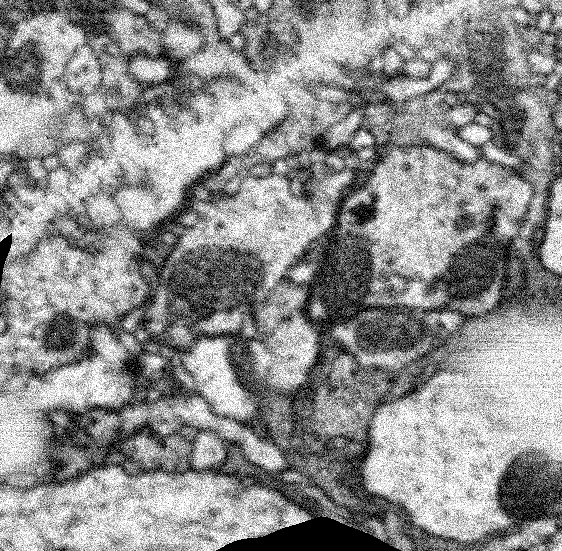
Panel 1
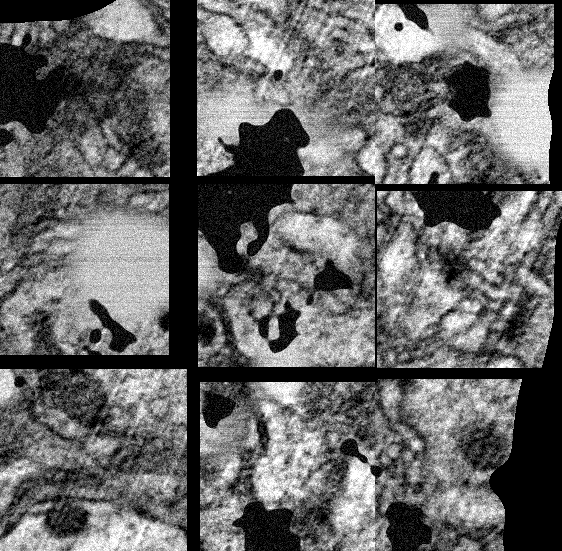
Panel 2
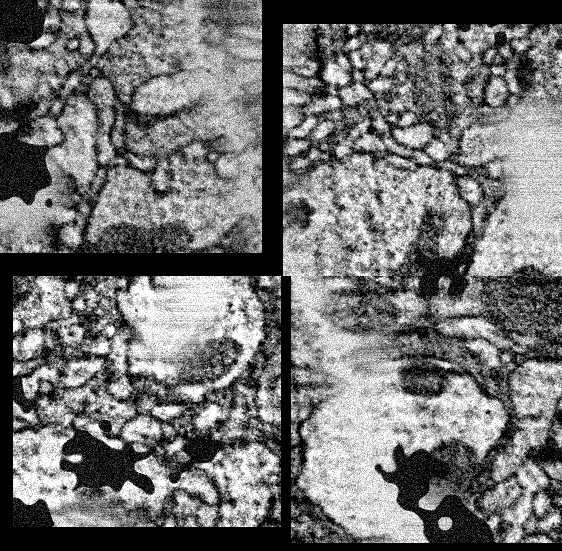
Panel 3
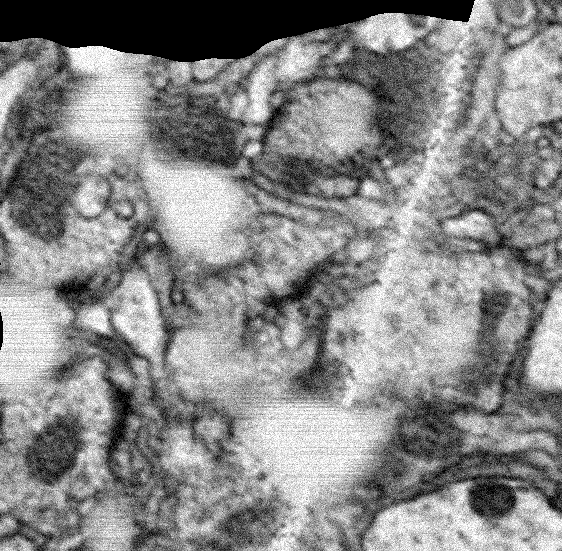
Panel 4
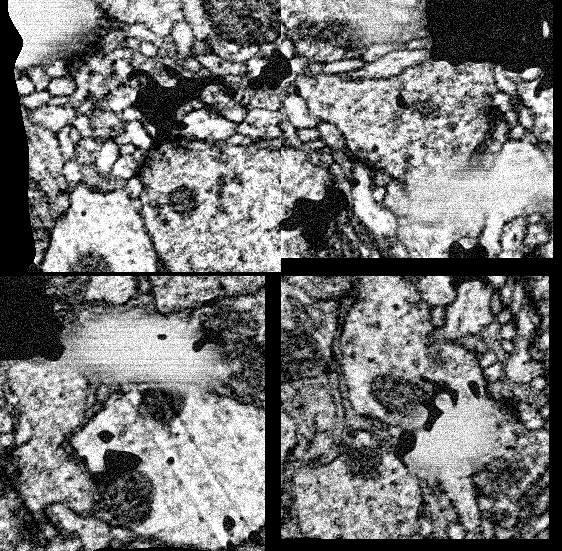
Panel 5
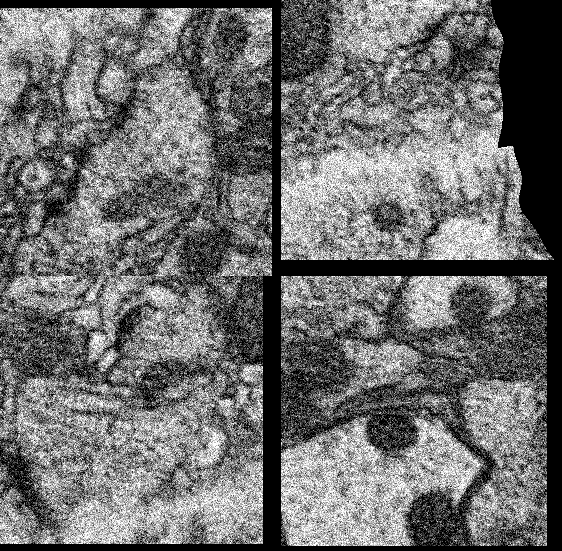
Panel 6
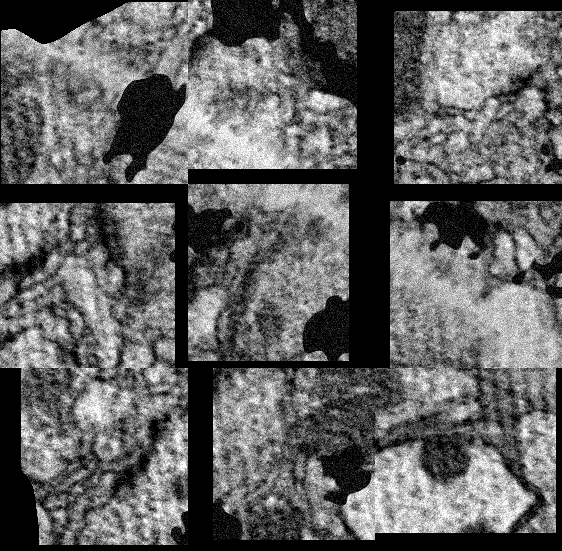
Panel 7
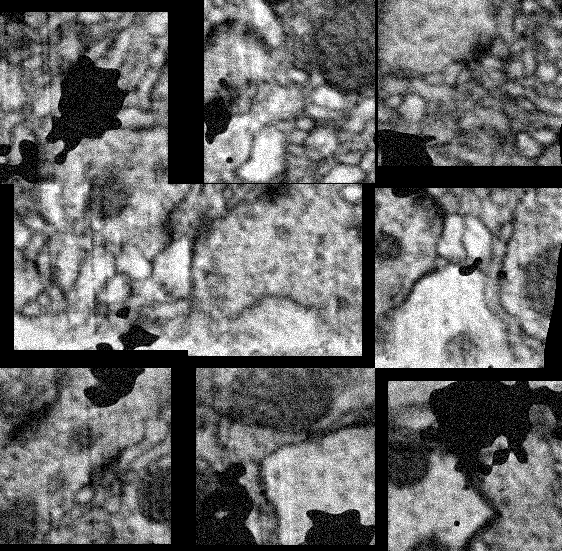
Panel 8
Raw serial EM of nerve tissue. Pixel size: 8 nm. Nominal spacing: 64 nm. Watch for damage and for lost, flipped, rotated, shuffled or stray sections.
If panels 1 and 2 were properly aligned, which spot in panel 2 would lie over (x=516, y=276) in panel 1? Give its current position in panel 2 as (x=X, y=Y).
(x=40, y=405)

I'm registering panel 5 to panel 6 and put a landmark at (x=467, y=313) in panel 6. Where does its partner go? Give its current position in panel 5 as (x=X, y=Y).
(x=75, y=293)

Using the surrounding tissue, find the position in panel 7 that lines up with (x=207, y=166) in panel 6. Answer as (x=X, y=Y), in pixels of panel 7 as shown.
(x=286, y=446)

